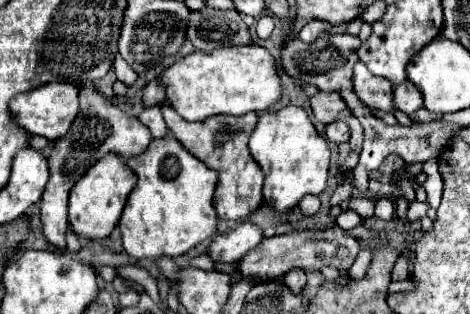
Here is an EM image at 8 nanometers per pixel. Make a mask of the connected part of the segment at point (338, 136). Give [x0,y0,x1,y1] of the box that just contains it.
[326,122,350,144]

